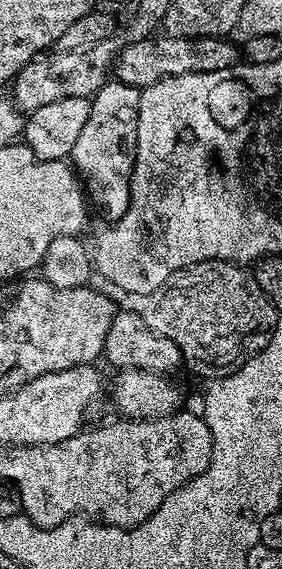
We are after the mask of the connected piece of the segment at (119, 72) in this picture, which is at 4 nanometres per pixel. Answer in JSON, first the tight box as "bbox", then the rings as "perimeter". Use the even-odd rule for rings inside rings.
{"bbox":[114,34,242,90],"perimeter":[[[156,34],[151,38],[134,40],[125,43],[123,45],[125,48],[121,52],[119,49],[114,60],[114,76],[126,86],[143,90],[162,78],[182,74],[210,74],[214,70],[234,68],[241,59],[242,52],[230,41],[231,39],[223,36],[178,38],[167,34]]]}

